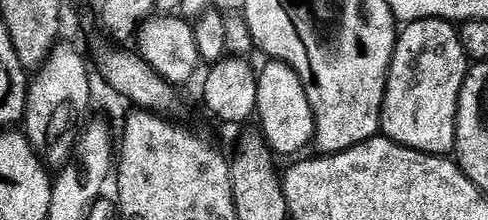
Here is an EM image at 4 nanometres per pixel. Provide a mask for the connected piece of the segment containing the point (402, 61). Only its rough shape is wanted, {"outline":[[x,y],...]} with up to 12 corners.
{"outline":[[441,18],[398,31],[381,103],[398,146],[446,155],[468,59]]}

